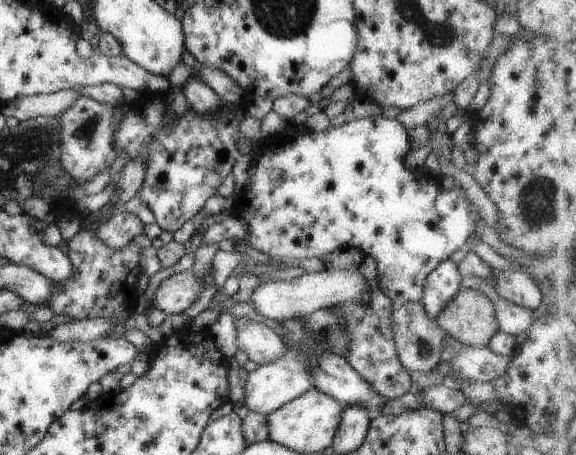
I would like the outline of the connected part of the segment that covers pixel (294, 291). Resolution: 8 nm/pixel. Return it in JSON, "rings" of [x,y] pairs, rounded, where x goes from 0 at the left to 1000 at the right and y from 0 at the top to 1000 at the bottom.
{"rings":[[[611,585],[601,593],[564,589],[554,598],[542,596],[540,602],[528,602],[505,618],[458,620],[438,642],[432,664],[455,695],[493,710],[502,701],[530,699],[545,684],[566,679],[569,673],[587,673],[594,664],[623,659],[635,637],[642,640],[642,633],[646,629],[635,615],[635,607],[628,602],[623,585]]]}

